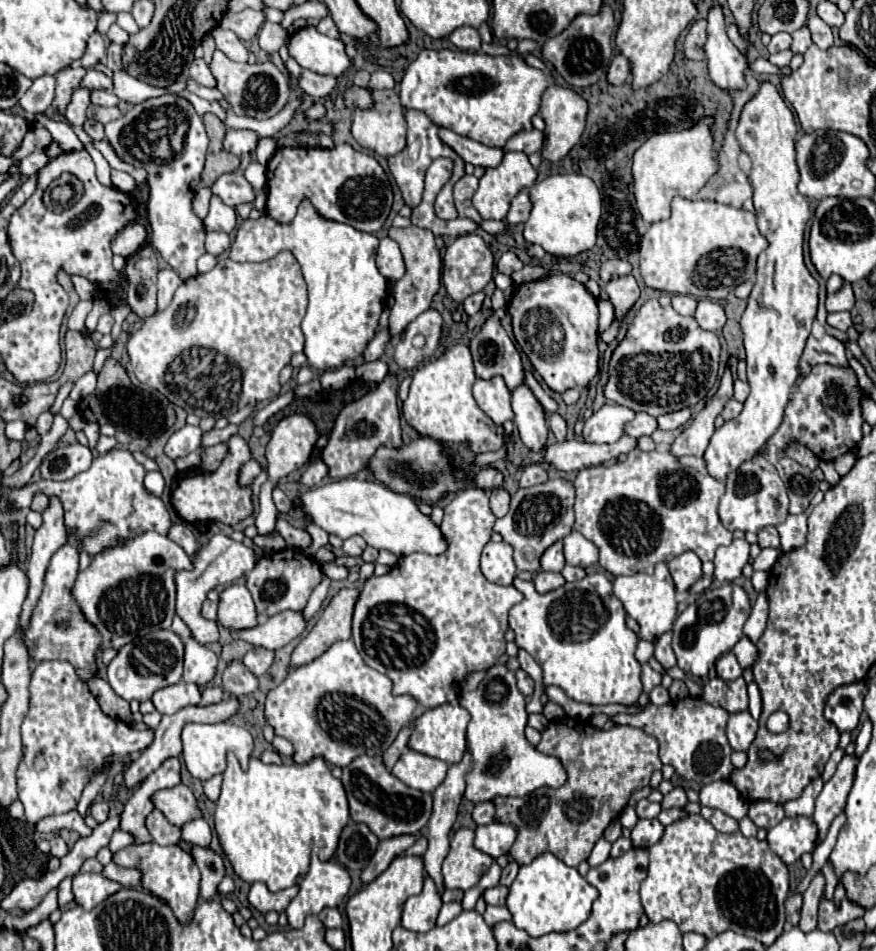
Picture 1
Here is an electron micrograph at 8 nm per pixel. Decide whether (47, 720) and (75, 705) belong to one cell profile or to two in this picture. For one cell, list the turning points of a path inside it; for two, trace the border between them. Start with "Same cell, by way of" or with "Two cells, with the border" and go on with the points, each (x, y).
Same cell, by way of (59, 709)

